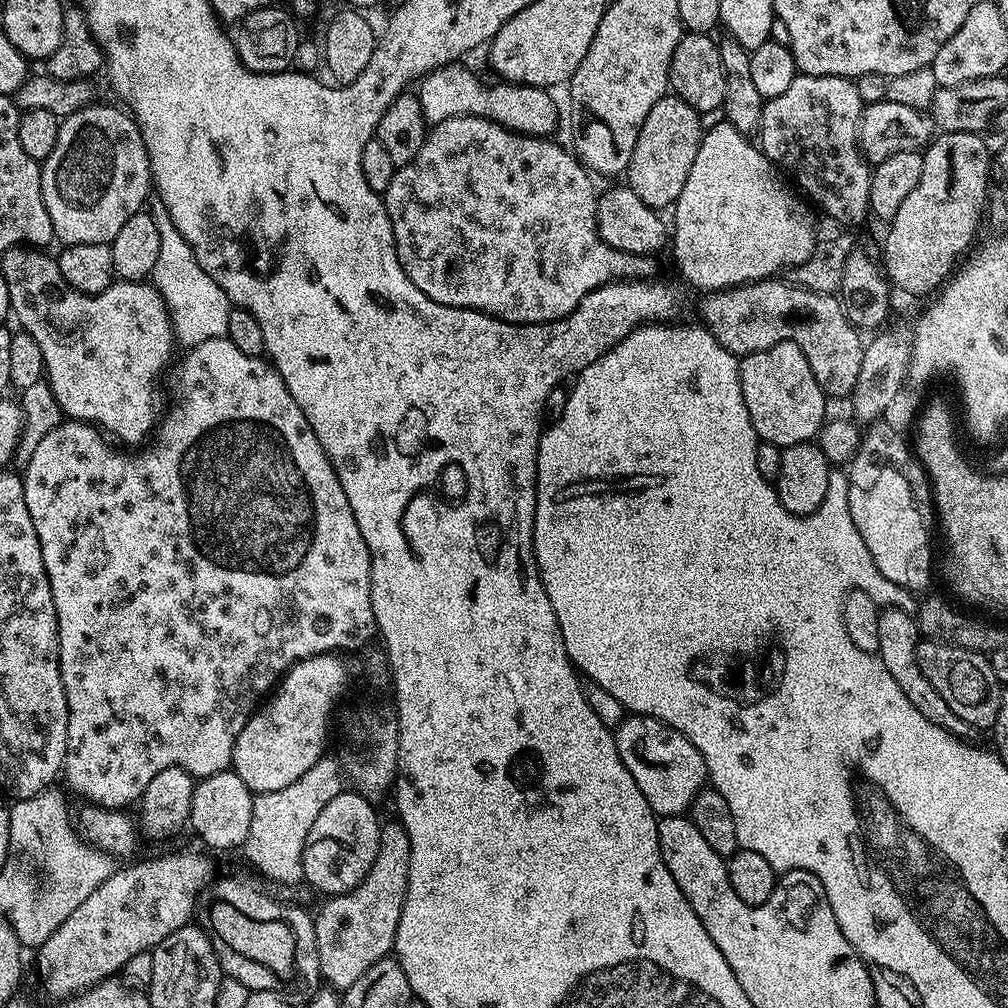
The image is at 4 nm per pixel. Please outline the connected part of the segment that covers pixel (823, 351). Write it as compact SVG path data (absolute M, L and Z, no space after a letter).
M780 278L757 280L742 284L738 288L726 288L723 292L705 295L703 327L712 332L716 341L728 352L733 352L737 358L749 356L751 352L758 350L766 350L770 346L778 346L778 342L794 342L798 350L806 354L806 362L810 362L810 370L814 370L814 378L818 378L818 386L825 397L851 397L858 382L858 374L862 374L865 341L860 340L861 333L846 318L844 307L835 295L812 292L795 283L783 284L782 281Z

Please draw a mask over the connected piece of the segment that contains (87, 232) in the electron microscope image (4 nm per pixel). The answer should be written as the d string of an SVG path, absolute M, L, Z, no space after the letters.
M93 102L88 107L63 117L58 130L58 142L54 142L54 150L50 150L50 154L40 164L46 214L50 214L52 235L57 241L61 240L61 245L111 244L118 230L122 230L132 215L149 203L152 171L146 146L135 119L123 107L120 108Z

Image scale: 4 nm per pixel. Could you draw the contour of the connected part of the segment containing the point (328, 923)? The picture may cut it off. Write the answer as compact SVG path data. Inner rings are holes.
M399 819L381 823L378 854L374 866L354 886L341 896L329 896L320 913L315 913L316 957L320 963L319 975L329 980L331 987L343 990L354 986L374 962L385 959L393 951L398 922L408 889L410 874L410 838Z

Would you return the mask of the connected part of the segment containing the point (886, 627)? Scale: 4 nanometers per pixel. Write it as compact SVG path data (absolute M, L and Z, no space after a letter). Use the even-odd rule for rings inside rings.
M896 608L883 609L878 618L878 646L880 647L878 659L886 666L886 670L890 670L890 678L894 678L894 682L898 682L902 694L906 694L906 698L910 698L910 702L914 702L914 706L920 711L922 718L930 718L930 722L934 722L934 726L945 728L951 736L964 738L964 735L970 732L970 725L962 718L958 718L958 714L954 714L954 710L950 710L950 706L946 706L946 702L942 702L942 694L938 694L938 690L934 690L934 686L930 686L930 682L926 682L926 678L920 672L916 661L918 643L916 632L918 636L917 621L909 613Z

